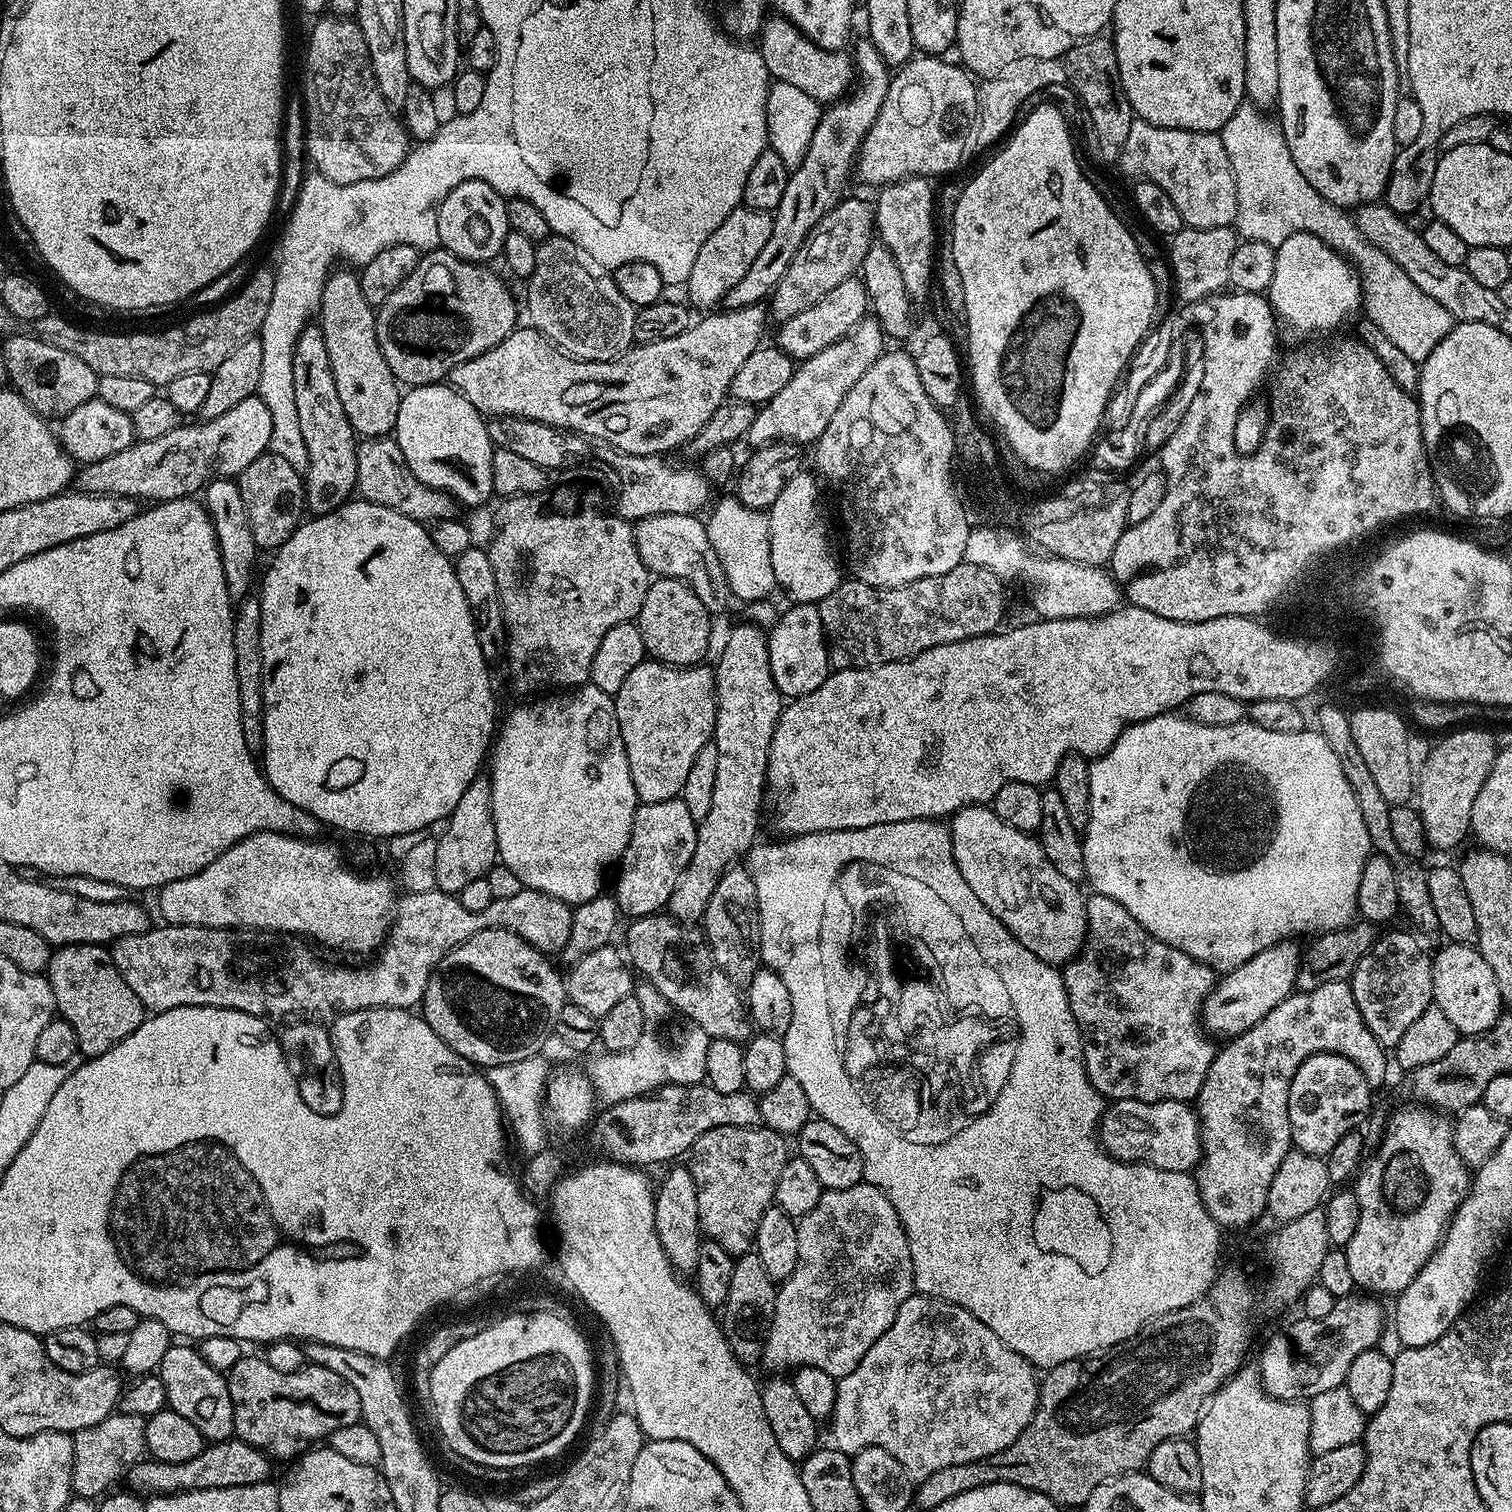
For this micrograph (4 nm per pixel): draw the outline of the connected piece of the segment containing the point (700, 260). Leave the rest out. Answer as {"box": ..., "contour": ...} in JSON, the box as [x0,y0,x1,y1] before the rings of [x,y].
{"box":[686,206,773,310],"contour":[[[747,206],[732,209],[732,213],[716,227],[714,234],[706,238],[702,250],[698,250],[698,258],[694,258],[690,274],[686,277],[686,300],[693,309],[712,310],[723,301],[728,291],[744,277],[746,270],[750,270],[762,246],[766,246],[772,233],[772,222],[773,217],[767,212],[759,212]]]}

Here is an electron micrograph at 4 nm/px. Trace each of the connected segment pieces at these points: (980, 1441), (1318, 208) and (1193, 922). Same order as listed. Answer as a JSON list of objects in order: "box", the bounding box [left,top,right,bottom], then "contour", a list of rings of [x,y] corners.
[{"box":[830,1294,1040,1482],"contour":[[[913,1294],[910,1298],[906,1298],[906,1302],[902,1302],[902,1306],[898,1306],[898,1314],[894,1314],[894,1322],[890,1330],[886,1330],[886,1334],[882,1334],[882,1338],[878,1338],[878,1342],[874,1342],[870,1350],[866,1350],[866,1358],[862,1358],[862,1362],[858,1362],[858,1366],[850,1370],[850,1374],[837,1379],[834,1410],[830,1417],[831,1443],[840,1451],[849,1454],[858,1453],[870,1446],[878,1446],[886,1450],[886,1454],[894,1454],[894,1458],[902,1462],[902,1470],[906,1470],[908,1477],[914,1482],[919,1482],[930,1478],[930,1474],[935,1474],[938,1470],[946,1470],[946,1466],[985,1460],[988,1456],[1009,1448],[1018,1438],[1018,1434],[1022,1434],[1022,1430],[1030,1426],[1036,1413],[1036,1403],[1040,1401],[1040,1390],[1037,1369],[1029,1364],[1026,1358],[1022,1358],[1022,1354],[1010,1350],[1010,1346],[1006,1346],[1006,1342],[1002,1342],[1002,1338],[998,1338],[998,1334],[994,1334],[994,1330],[990,1330],[986,1322],[974,1318],[970,1310],[962,1310],[962,1306],[940,1300],[937,1296]]]},{"box":[1218,103,1452,362],"contour":[[[1242,103],[1218,133],[1236,179],[1234,224],[1239,235],[1245,240],[1278,246],[1295,232],[1309,232],[1330,245],[1354,265],[1362,285],[1362,308],[1367,319],[1372,320],[1407,357],[1422,362],[1452,329],[1452,316],[1442,310],[1434,298],[1422,294],[1385,252],[1368,243],[1349,217],[1347,220],[1340,216],[1341,205],[1330,203],[1306,182],[1290,154],[1284,133],[1264,116],[1267,115],[1255,104]]]},{"box":[1082,714,1373,974],"contour":[[[1165,714],[1127,725],[1114,746],[1103,756],[1095,757],[1088,768],[1090,820],[1082,833],[1087,883],[1092,883],[1099,895],[1114,898],[1114,902],[1126,906],[1154,938],[1223,974],[1234,971],[1242,962],[1254,958],[1254,954],[1283,940],[1301,938],[1307,932],[1333,932],[1335,928],[1353,923],[1362,866],[1366,866],[1373,846],[1370,834],[1366,834],[1366,822],[1362,822],[1362,813],[1358,811],[1358,798],[1354,798],[1354,790],[1350,790],[1350,782],[1346,782],[1346,774],[1342,774],[1342,762],[1338,762],[1334,750],[1326,746],[1326,738],[1322,738],[1319,731],[1278,734],[1274,730],[1262,730],[1262,726],[1247,719],[1234,726],[1206,726],[1189,720],[1184,714]]]}]

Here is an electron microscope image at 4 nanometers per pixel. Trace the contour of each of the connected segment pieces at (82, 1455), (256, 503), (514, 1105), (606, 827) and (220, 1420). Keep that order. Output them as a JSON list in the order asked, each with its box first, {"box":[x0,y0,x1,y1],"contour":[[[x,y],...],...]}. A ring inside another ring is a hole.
[{"box":[72,1411,145,1500],"contour":[[[117,1411],[102,1422],[98,1422],[98,1426],[90,1426],[72,1436],[74,1446],[72,1490],[75,1495],[84,1496],[87,1500],[103,1497],[113,1487],[111,1484],[115,1480],[127,1477],[132,1468],[145,1459],[144,1421],[143,1416],[131,1416]]]},{"box":[237,452,306,551],"contour":[[[271,452],[264,453],[250,463],[237,477],[239,494],[246,506],[257,549],[275,551],[284,545],[297,526],[302,522],[306,501],[304,498],[303,475],[294,466]]]},{"box":[486,1055,550,1156],"contour":[[[543,1055],[531,1056],[522,1062],[506,1062],[502,1066],[487,1069],[486,1075],[496,1097],[500,1099],[506,1124],[516,1135],[516,1144],[524,1154],[533,1156],[549,1147],[548,1132],[544,1129],[546,1120],[546,1081],[550,1076],[550,1068],[544,1065]]]},{"box":[490,682,636,906],"contour":[[[590,682],[571,689],[567,694],[552,694],[547,698],[540,698],[537,704],[528,704],[525,708],[516,708],[508,717],[503,717],[498,728],[498,735],[490,749],[490,779],[492,781],[492,817],[496,831],[496,850],[499,863],[504,864],[523,882],[525,888],[532,888],[535,892],[550,894],[570,906],[590,902],[590,898],[601,895],[605,891],[604,875],[608,867],[619,865],[626,846],[630,842],[630,830],[636,813],[636,791],[634,782],[630,778],[630,766],[626,758],[626,750],[622,742],[622,734],[616,717],[616,701],[611,695],[598,690]]]},{"box":[158,1343,234,1441],"contour":[[[173,1343],[162,1358],[158,1375],[166,1390],[167,1407],[182,1414],[182,1418],[187,1418],[197,1428],[198,1434],[204,1436],[205,1441],[233,1439],[234,1410],[225,1373],[207,1364],[206,1358],[202,1358],[191,1343]]]}]

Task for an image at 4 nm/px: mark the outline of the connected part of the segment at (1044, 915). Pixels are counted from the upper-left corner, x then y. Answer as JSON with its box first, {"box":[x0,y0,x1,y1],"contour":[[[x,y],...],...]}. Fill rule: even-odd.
{"box":[950,804,1088,966],"contour":[[[971,804],[955,813],[950,831],[954,862],[958,862],[966,886],[1008,927],[1015,940],[1053,966],[1063,966],[1080,955],[1088,934],[1085,893],[1076,889],[1077,881],[1062,878],[1054,870],[1035,835],[1006,826],[991,807],[982,804]]]}

